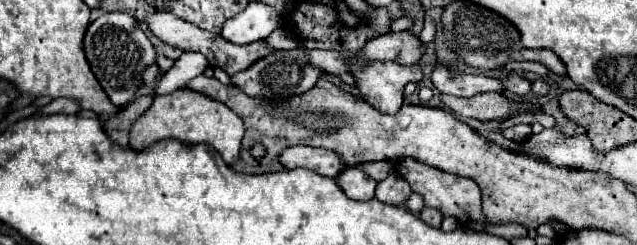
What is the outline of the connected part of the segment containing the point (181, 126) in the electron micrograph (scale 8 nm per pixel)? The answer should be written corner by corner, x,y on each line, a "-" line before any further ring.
181,88
173,94
167,96
155,96
151,108
139,116
131,128
131,138
129,138
129,146
133,150
145,150
151,144
157,144
161,140
167,138
175,138
187,146
193,144
209,144
213,146
223,160
231,166
233,162
239,160
241,154
241,138
243,138
243,122
241,118
231,112
225,104
211,100
203,94
195,94
187,88

